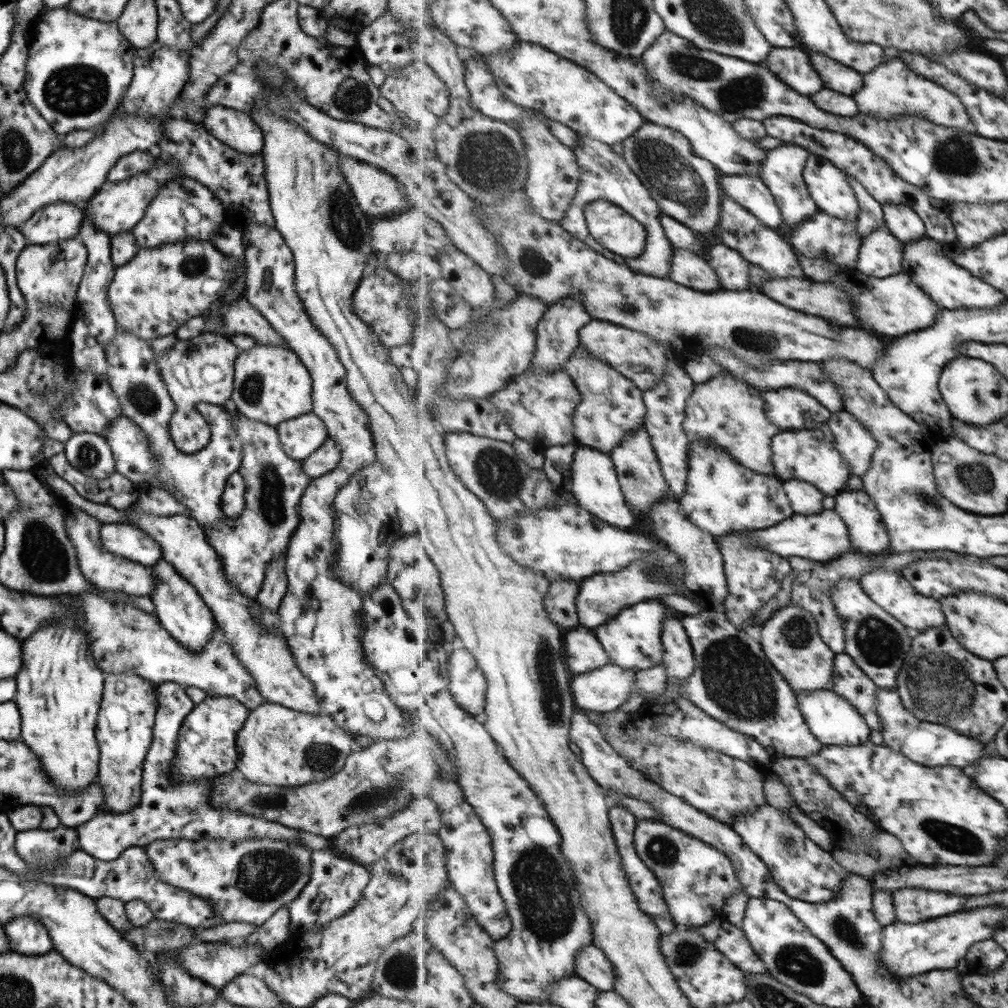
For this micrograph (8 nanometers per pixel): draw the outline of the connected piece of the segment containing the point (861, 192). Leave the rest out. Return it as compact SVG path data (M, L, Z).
M849 176L849 182L855 189L857 198L860 200L861 212L856 220L858 232L860 235L867 237L875 228L879 228L884 220L884 208L882 204L852 176Z

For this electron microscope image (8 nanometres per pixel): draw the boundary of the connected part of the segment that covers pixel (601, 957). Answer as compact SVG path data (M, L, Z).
M595 944L583 948L576 960L580 977L601 991L615 991L617 975L613 963Z

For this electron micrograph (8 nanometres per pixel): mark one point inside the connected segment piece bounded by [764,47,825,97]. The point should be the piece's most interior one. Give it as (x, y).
(793, 66)

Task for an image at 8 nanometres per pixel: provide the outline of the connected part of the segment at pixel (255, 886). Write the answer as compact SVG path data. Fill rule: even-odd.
M270 838L238 840L159 839L144 846L156 878L208 900L222 922L246 922L258 927L278 908L297 898L308 883L310 850L301 843Z

